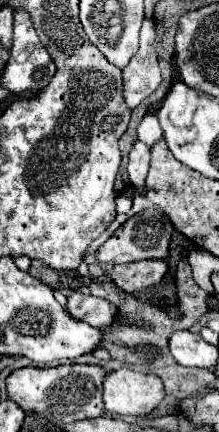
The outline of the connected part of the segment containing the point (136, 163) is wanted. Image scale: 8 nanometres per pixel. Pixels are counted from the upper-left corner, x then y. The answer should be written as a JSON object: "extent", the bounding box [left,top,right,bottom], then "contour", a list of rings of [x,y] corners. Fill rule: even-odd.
{"extent":[127,141,149,189],"contour":[[[137,141],[135,147],[129,151],[129,163],[127,163],[127,173],[129,173],[129,181],[135,189],[143,189],[145,187],[145,177],[149,171],[149,149],[145,143]]]}

